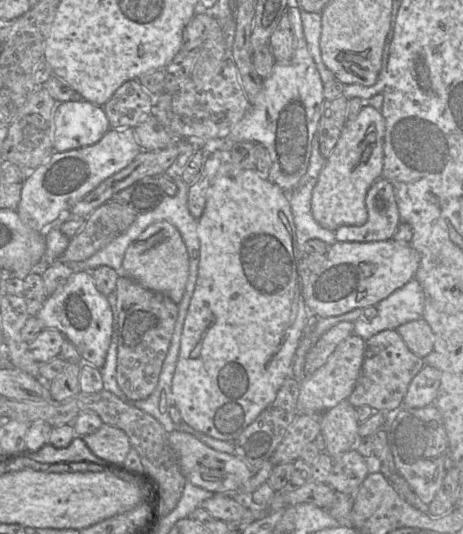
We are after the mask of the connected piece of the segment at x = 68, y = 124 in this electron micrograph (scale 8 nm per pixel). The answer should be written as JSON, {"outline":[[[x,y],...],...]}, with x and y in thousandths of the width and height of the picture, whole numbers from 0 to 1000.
{"outline":[[[179,185],[125,195],[117,230],[119,285],[201,272],[240,240],[222,200]]]}

